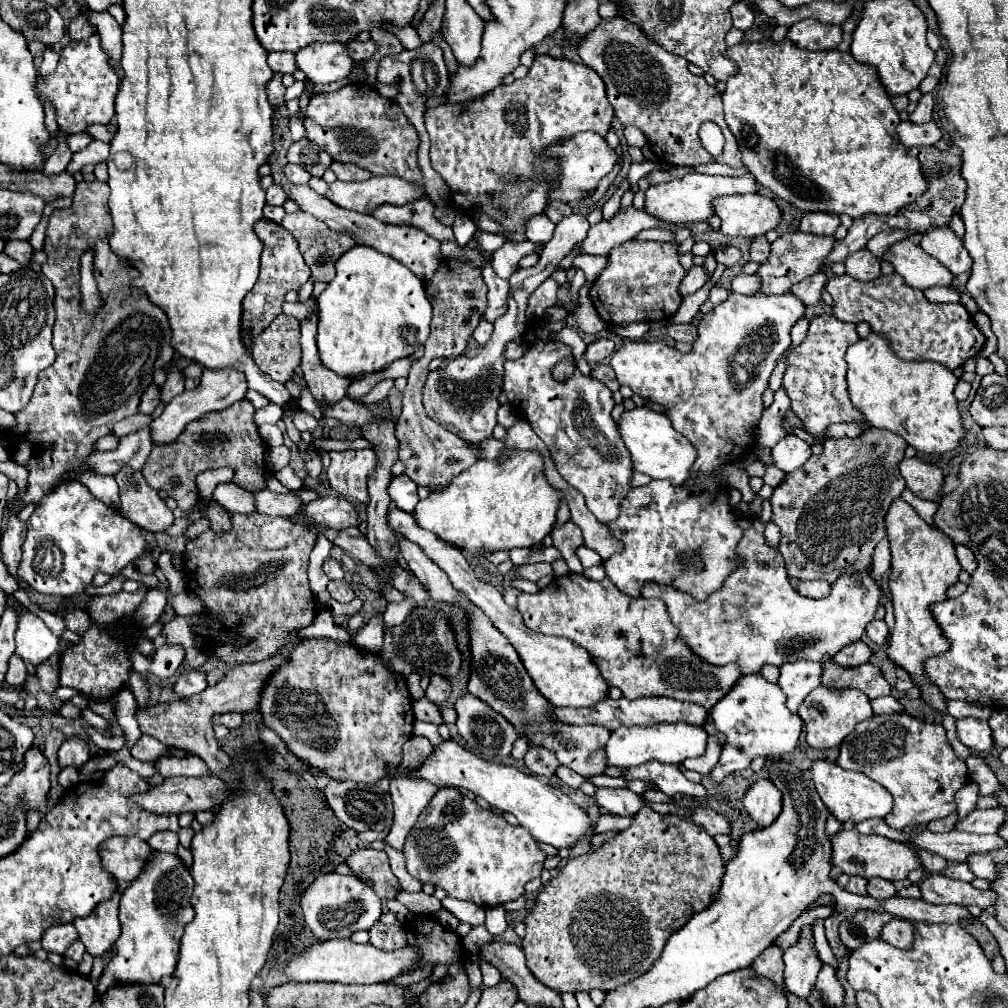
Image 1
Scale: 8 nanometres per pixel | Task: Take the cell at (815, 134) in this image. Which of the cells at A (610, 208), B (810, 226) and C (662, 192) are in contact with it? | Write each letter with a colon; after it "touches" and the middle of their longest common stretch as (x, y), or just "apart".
A: apart
B: touches (821, 211)
C: touches (754, 176)

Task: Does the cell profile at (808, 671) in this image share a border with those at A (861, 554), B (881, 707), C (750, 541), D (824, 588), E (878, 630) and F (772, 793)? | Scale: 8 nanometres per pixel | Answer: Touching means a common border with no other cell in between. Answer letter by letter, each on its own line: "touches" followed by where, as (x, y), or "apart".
A: apart
B: apart
C: touches (800, 659)
D: apart
E: apart
F: apart

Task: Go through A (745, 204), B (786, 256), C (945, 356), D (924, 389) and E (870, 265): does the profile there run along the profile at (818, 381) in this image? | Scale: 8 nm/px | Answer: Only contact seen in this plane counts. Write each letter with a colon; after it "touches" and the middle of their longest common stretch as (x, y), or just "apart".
A: apart
B: apart
C: touches (842, 319)
D: touches (847, 387)
E: apart

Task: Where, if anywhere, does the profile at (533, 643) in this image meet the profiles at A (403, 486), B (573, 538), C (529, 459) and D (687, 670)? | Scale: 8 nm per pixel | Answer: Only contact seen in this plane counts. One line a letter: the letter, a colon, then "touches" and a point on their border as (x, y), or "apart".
A: touches (402, 509)
B: apart
C: touches (433, 532)
D: touches (567, 639)

